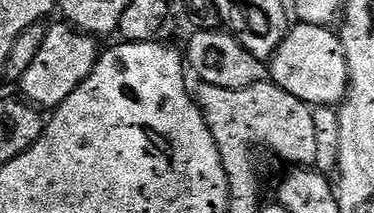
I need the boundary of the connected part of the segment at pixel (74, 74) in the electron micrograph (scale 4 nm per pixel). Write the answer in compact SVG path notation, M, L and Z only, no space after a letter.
M70 24L51 25L45 35L45 43L41 43L41 52L33 58L29 71L17 82L18 88L23 88L22 96L30 104L43 111L54 111L59 108L93 71L99 61L101 45L94 36L81 33Z

